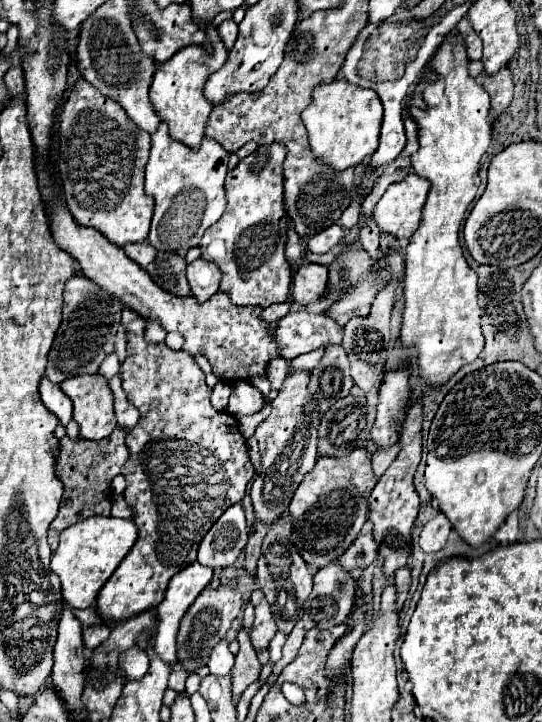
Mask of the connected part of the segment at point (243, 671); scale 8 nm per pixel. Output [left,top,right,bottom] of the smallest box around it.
[232,628,260,702]

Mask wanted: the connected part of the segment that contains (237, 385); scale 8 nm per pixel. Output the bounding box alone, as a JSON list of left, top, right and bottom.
[228,380,262,418]

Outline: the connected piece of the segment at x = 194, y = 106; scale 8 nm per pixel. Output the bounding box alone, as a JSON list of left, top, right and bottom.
[150,24,226,148]

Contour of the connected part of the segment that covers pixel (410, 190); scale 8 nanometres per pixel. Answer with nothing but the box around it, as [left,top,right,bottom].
[374,174,428,238]

